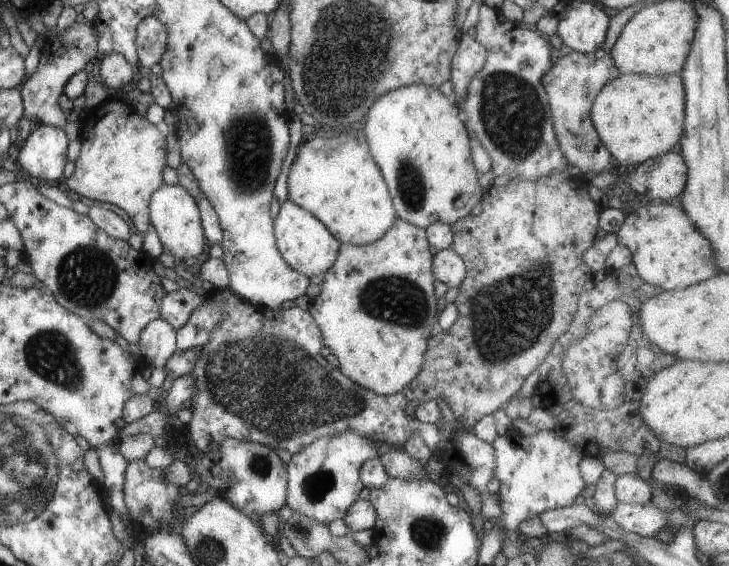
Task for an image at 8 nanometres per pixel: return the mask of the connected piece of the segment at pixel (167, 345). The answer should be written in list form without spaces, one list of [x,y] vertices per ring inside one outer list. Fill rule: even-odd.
[[[153,319],[148,322],[139,333],[136,345],[139,347],[141,358],[145,360],[145,365],[164,368],[167,359],[176,351],[176,329],[163,319]]]

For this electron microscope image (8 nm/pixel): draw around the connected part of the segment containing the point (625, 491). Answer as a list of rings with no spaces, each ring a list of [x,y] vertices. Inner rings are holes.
[[[631,473],[616,475],[614,495],[617,503],[644,505],[650,501],[653,494],[651,484],[641,477]]]

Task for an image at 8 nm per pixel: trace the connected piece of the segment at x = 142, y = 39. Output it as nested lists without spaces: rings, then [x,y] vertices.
[[[152,14],[140,20],[134,43],[139,66],[145,73],[159,62],[165,50],[166,38],[164,24]]]

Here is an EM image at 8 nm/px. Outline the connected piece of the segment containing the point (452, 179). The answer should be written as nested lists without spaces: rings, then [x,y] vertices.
[[[415,83],[381,94],[369,108],[363,132],[373,162],[379,167],[397,217],[414,227],[424,229],[428,224],[441,221],[451,225],[463,218],[480,202],[483,191],[477,179],[478,172],[471,160],[468,132],[461,112],[452,98],[445,97],[439,89]]]

